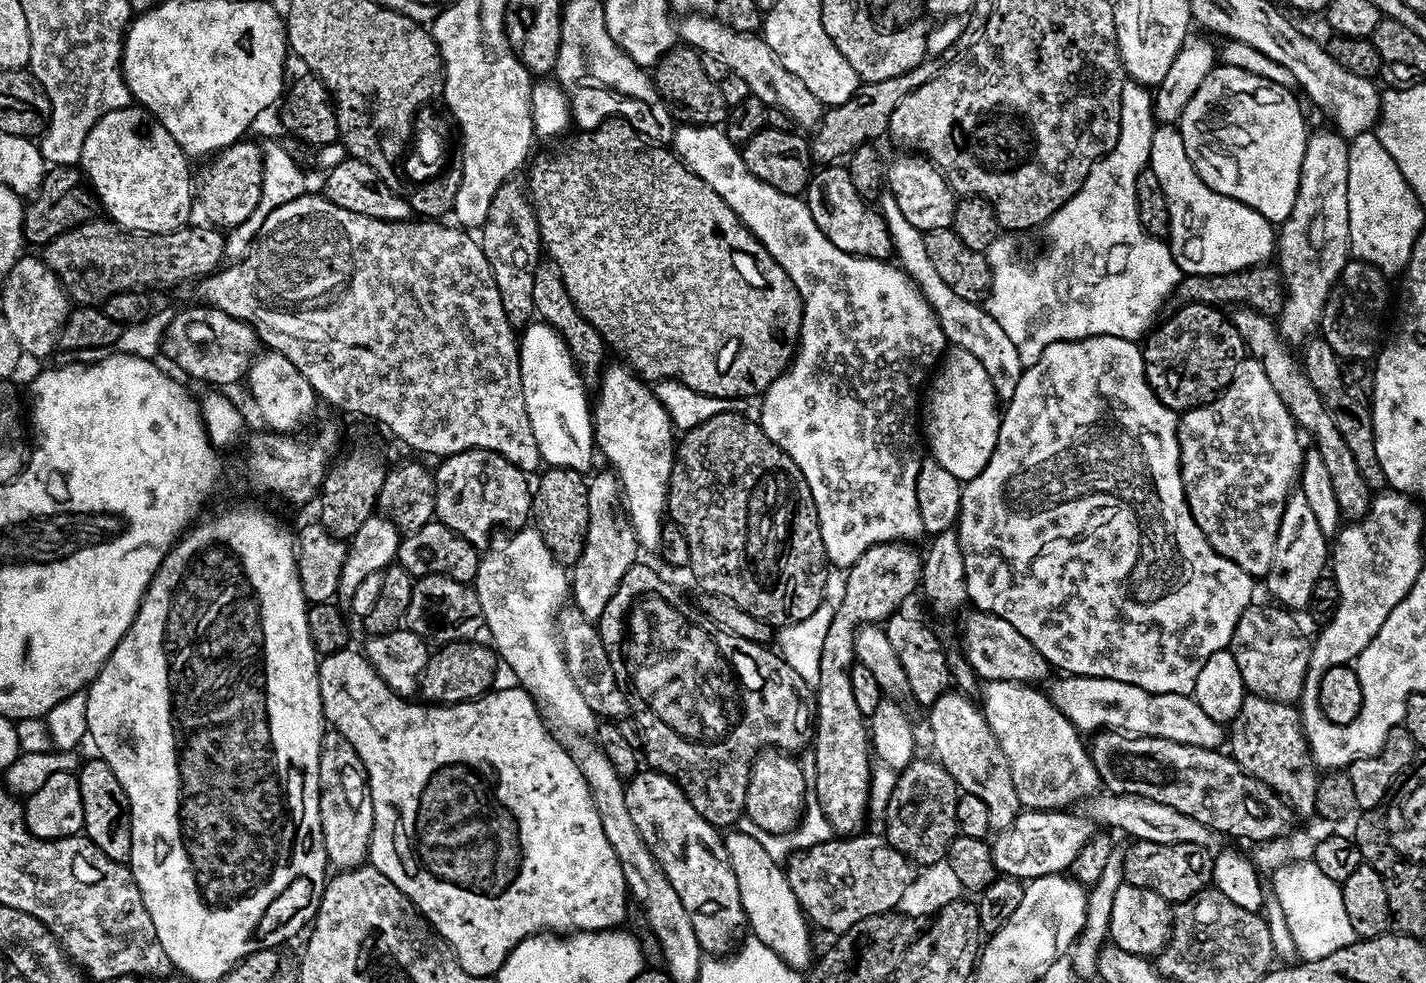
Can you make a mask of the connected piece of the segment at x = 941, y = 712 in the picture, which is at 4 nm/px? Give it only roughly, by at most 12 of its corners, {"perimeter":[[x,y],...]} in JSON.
{"perimeter":[[977,701],[927,709],[935,759],[999,834],[1022,807]]}

